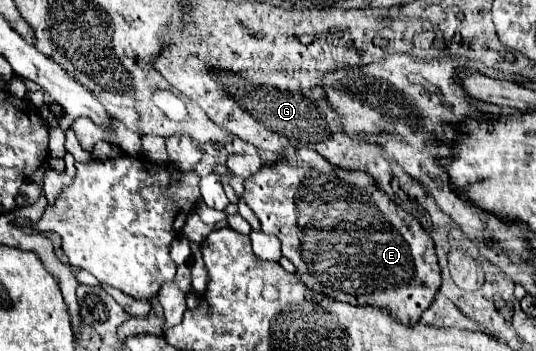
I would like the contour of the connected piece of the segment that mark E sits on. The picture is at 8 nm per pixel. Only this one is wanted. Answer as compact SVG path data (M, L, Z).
M286 148L284 156L274 162L274 164L264 164L256 174L248 176L244 180L244 194L242 194L244 202L254 210L254 214L260 218L262 222L262 230L266 234L274 234L280 238L282 242L282 254L286 258L290 258L296 266L296 274L300 276L300 280L310 288L310 290L318 290L320 294L332 294L330 298L334 300L348 300L352 304L374 304L374 306L384 306L388 308L402 324L416 324L422 316L422 312L432 304L438 288L440 288L440 266L438 266L438 258L436 258L436 250L434 250L434 240L430 236L426 236L426 230L422 228L422 224L416 220L414 214L406 212L402 206L398 206L396 202L392 202L388 198L388 194L384 190L378 190L378 182L374 182L374 178L370 178L370 174L366 174L364 170L342 170L338 166L330 166L330 162L320 156L318 152L310 150L310 148Z

